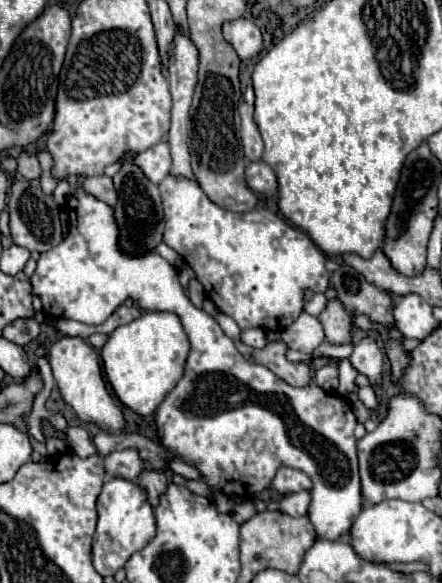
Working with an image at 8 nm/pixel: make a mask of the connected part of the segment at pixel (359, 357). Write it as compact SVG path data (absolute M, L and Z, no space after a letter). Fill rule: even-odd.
M372 336L362 338L354 346L354 352L352 352L350 360L352 360L352 366L360 374L366 374L374 384L382 382L380 374L382 374L382 368L384 368L384 350Z

